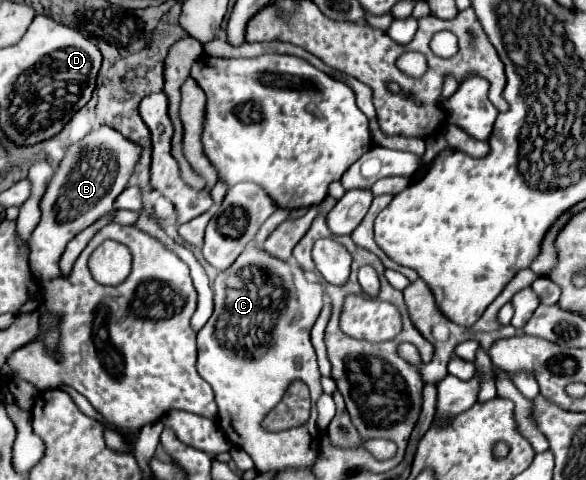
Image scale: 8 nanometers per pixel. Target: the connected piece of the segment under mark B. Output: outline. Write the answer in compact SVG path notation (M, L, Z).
M98 126L80 144L68 148L40 202L40 224L30 238L29 264L32 274L38 280L52 280L60 276L58 260L66 244L78 232L112 210L112 202L126 188L138 158L140 146L126 140L122 134L108 126Z

